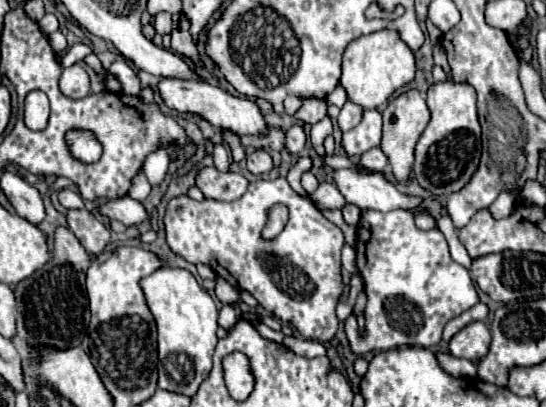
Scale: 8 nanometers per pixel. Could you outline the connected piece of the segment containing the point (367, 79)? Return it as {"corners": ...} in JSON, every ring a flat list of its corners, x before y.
{"corners":[[392,30,374,32,360,36,348,44,342,58,342,76,340,86,346,90,350,102,362,108,378,108,384,104,394,90,402,88,414,78,414,54]]}

